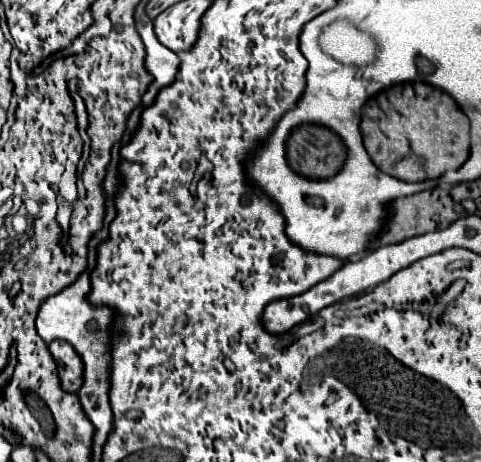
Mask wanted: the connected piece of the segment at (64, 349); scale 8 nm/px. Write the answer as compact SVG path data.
M51 341L49 351L59 367L59 379L61 387L69 393L77 393L79 385L83 383L83 361L75 353L75 349L67 341Z

